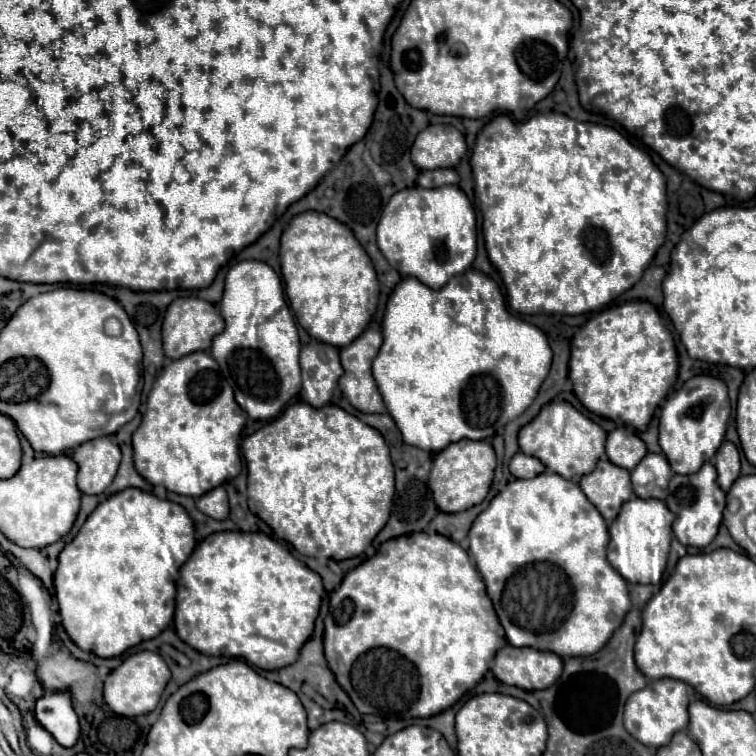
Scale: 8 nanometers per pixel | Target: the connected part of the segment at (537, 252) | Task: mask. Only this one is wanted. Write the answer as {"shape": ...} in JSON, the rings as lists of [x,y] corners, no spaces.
{"shape":[[[539,113],[525,123],[515,123],[509,115],[497,115],[487,123],[477,135],[475,149],[471,155],[471,169],[475,177],[475,197],[483,215],[483,237],[491,263],[501,273],[501,279],[507,287],[509,305],[517,313],[535,315],[535,313],[563,313],[563,315],[581,315],[605,307],[611,299],[631,289],[655,257],[657,249],[665,241],[665,215],[667,215],[667,197],[665,197],[665,177],[651,161],[651,157],[633,147],[621,133],[613,127],[597,123],[579,123],[561,113]]]}

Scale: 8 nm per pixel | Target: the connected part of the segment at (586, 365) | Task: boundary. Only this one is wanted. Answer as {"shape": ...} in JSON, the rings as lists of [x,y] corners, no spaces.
{"shape":[[[628,301],[625,305],[609,307],[595,312],[578,330],[571,343],[569,379],[577,399],[601,417],[615,423],[629,425],[637,431],[645,431],[655,409],[667,397],[677,379],[677,353],[671,331],[661,323],[657,309],[649,301]]]}

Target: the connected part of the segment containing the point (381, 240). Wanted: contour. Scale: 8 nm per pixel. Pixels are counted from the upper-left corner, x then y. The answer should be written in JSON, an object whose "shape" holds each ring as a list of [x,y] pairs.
{"shape":[[[445,185],[437,189],[409,187],[393,195],[377,225],[377,245],[391,267],[415,277],[431,289],[441,289],[451,277],[467,271],[475,259],[475,213],[467,195]]]}

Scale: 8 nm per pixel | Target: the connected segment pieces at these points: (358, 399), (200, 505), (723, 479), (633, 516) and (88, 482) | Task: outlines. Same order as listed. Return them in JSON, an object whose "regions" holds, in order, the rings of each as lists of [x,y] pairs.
{"regions":[[[[365,329],[349,347],[341,349],[341,365],[343,365],[343,377],[339,379],[339,387],[343,395],[349,399],[349,403],[361,411],[361,413],[387,413],[387,407],[379,395],[379,389],[375,385],[375,379],[371,375],[371,363],[379,353],[379,347],[383,343],[381,331],[375,329]]],[[[215,487],[213,491],[205,493],[197,499],[197,509],[217,521],[223,521],[229,517],[229,501],[223,487]]],[[[723,441],[723,445],[719,447],[713,465],[717,469],[717,485],[723,491],[729,491],[729,487],[733,485],[733,481],[739,477],[739,451],[731,441]]],[[[633,497],[625,507],[621,507],[621,515],[609,525],[611,541],[607,545],[607,559],[615,571],[619,571],[629,583],[661,583],[669,543],[673,539],[672,524],[675,515],[667,509],[667,505],[659,499],[639,499]]],[[[99,437],[79,445],[73,459],[79,465],[79,489],[87,495],[101,495],[117,475],[121,449],[111,437]]]]}

